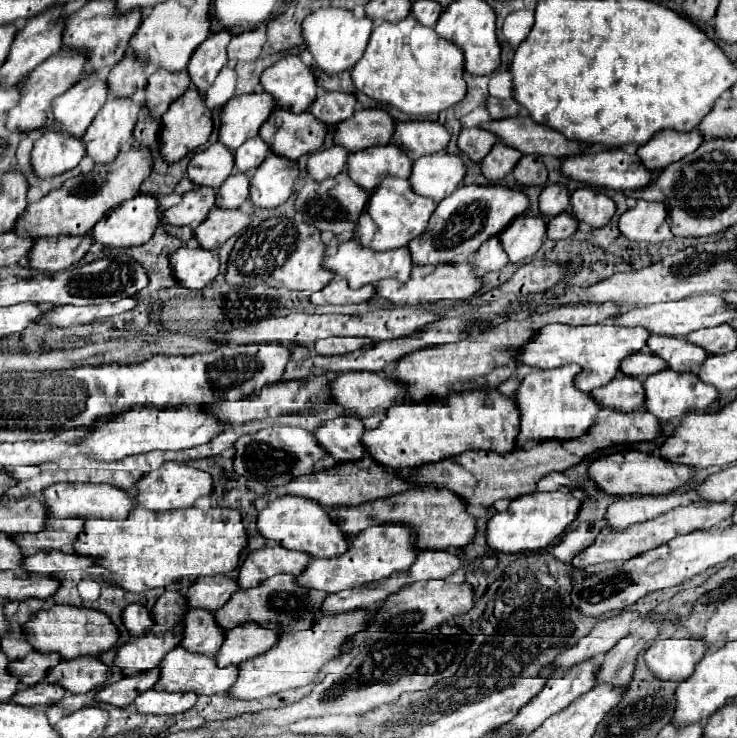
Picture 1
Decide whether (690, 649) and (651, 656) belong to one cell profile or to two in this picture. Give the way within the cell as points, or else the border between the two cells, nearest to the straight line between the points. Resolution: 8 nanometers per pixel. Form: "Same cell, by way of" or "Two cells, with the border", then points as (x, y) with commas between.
Same cell, by way of (670, 662)

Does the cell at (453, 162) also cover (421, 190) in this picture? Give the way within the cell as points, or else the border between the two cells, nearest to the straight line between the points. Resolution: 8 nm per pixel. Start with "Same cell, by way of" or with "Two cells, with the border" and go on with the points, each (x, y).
Same cell, by way of (426, 186)

